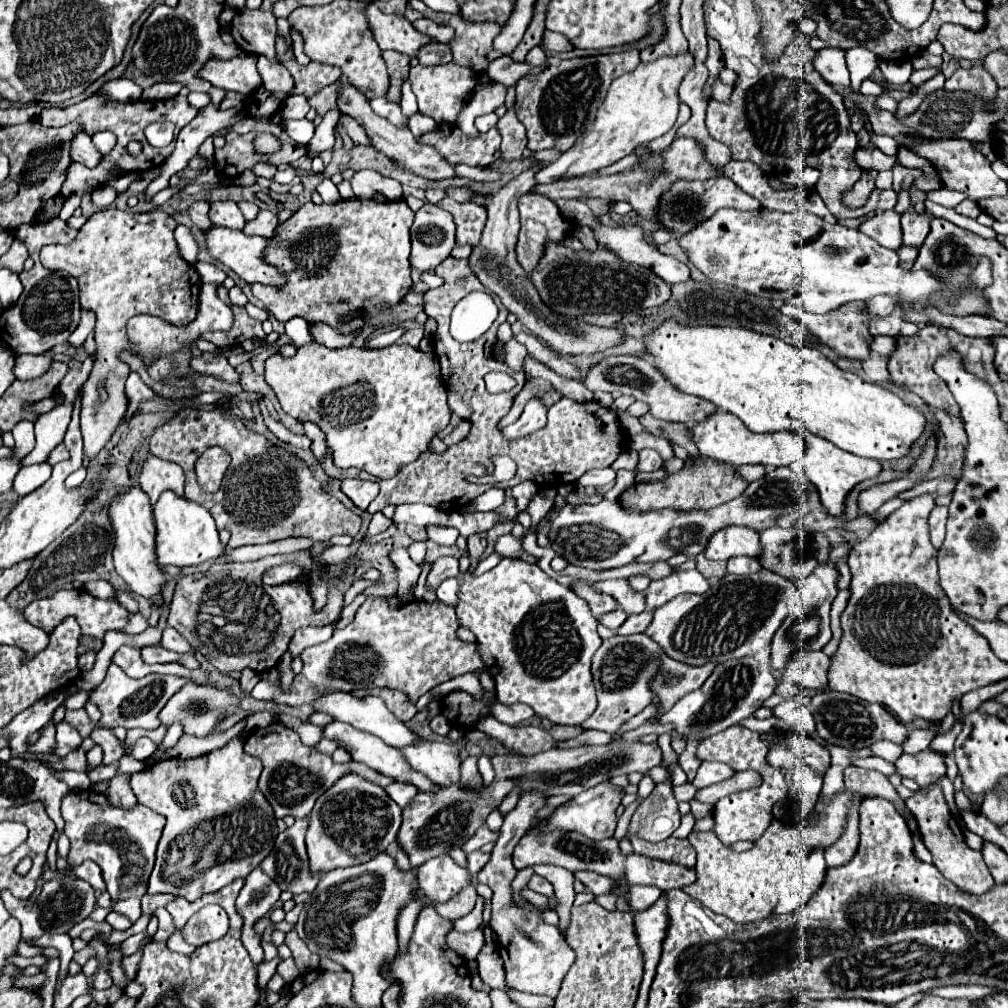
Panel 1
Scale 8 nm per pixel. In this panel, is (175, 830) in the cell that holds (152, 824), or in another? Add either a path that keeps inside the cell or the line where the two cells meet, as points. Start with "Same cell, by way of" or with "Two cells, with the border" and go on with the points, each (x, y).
Two cells, with the border (137, 802), (156, 813), (162, 814), (166, 818), (166, 824), (157, 846), (155, 865), (148, 881), (146, 894)

